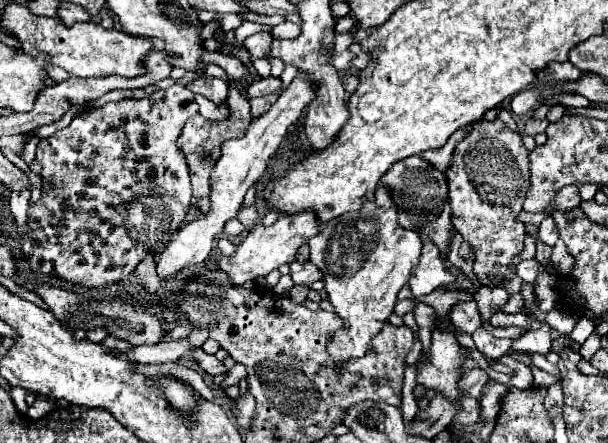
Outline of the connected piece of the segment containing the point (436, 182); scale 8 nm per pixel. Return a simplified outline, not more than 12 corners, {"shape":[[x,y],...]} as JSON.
{"shape":[[420,156],[392,164],[380,184],[402,228],[432,236],[446,262],[448,182]]}

